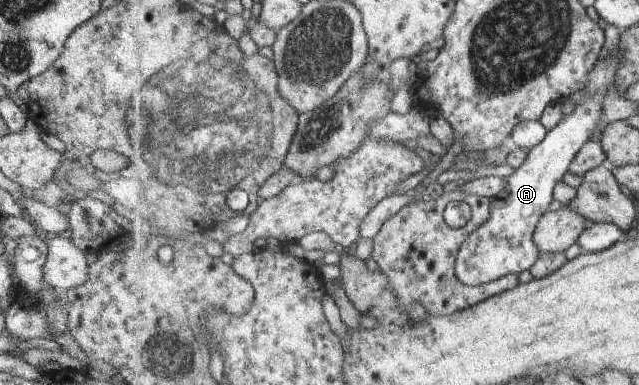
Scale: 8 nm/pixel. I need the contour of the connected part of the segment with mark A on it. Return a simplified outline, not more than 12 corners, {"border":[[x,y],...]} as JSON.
{"border":[[621,45],[587,98],[551,129],[460,248],[455,272],[483,287],[538,261],[533,235],[592,139]]}

